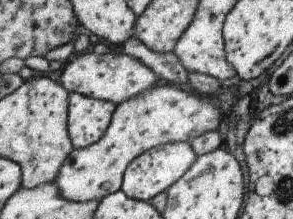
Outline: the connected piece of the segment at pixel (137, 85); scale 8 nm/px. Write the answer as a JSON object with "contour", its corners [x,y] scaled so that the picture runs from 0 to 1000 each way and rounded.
{"contour":[[[321,237],[276,242],[239,265],[215,301],[208,356],[212,393],[232,420],[259,420],[317,452],[382,466],[392,484],[454,447],[481,438],[481,420],[543,388],[543,347],[478,274],[451,256],[372,237],[372,247],[324,247]]]}

